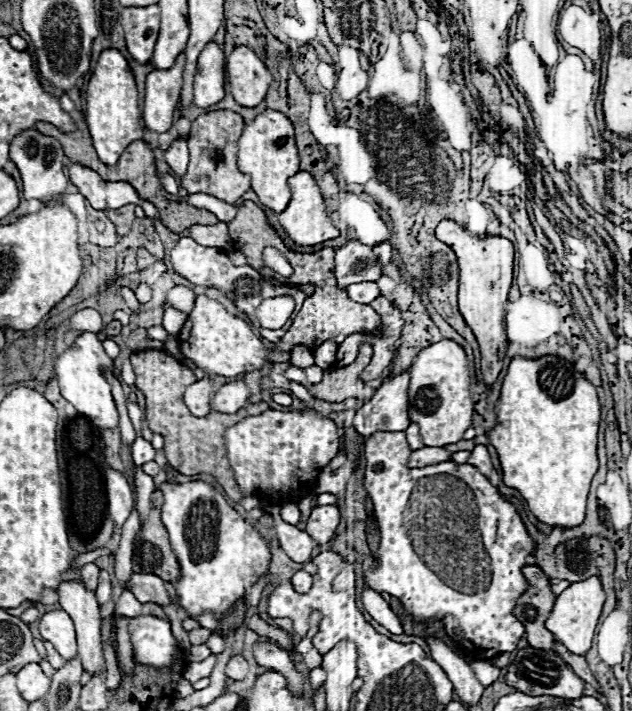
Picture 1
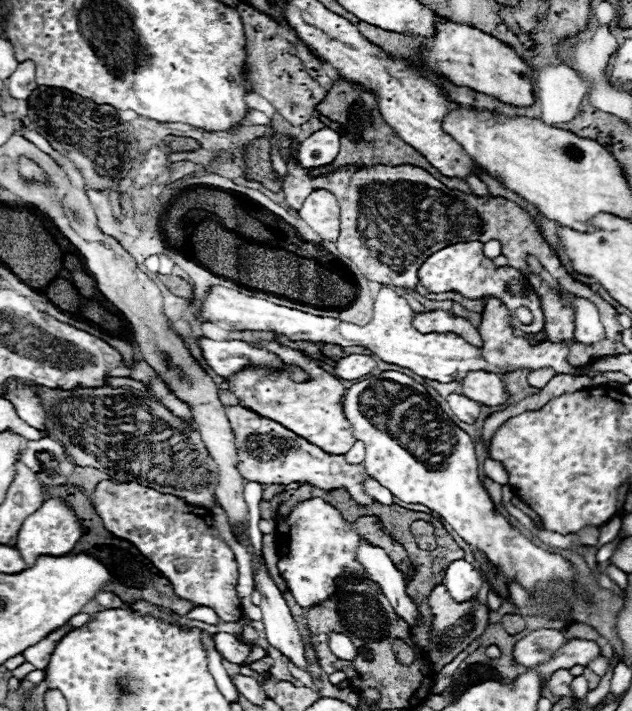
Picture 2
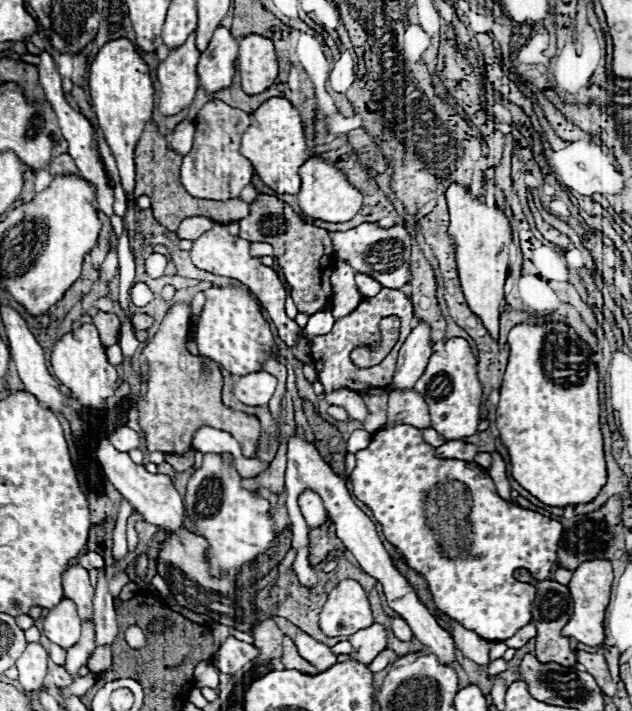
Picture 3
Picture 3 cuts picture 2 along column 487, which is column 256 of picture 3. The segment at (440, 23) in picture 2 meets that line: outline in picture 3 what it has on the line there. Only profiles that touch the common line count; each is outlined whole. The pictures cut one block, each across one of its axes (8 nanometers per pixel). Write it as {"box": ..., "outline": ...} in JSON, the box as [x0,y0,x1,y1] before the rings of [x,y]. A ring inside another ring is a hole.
{"box":[240,34,278,94],"outline":[[[248,34],[240,42],[240,76],[246,94],[258,94],[270,88],[278,76],[278,60],[272,40],[260,34]]]}

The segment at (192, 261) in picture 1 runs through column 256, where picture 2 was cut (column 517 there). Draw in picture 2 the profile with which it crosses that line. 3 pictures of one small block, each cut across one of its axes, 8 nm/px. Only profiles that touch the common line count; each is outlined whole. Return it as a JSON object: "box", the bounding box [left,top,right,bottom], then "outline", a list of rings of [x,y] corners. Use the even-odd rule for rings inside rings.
{"box":[418,242,544,334],"outline":[[[460,242],[460,244],[450,244],[448,248],[442,248],[440,252],[434,252],[424,260],[424,264],[418,268],[418,282],[428,290],[428,292],[458,292],[470,300],[480,300],[480,298],[498,298],[504,302],[510,310],[516,310],[518,306],[526,306],[534,314],[534,322],[530,326],[518,326],[518,332],[522,334],[538,334],[544,330],[544,314],[540,308],[540,300],[534,294],[532,286],[528,280],[516,270],[516,268],[496,268],[482,252],[484,244],[482,242]]]}

